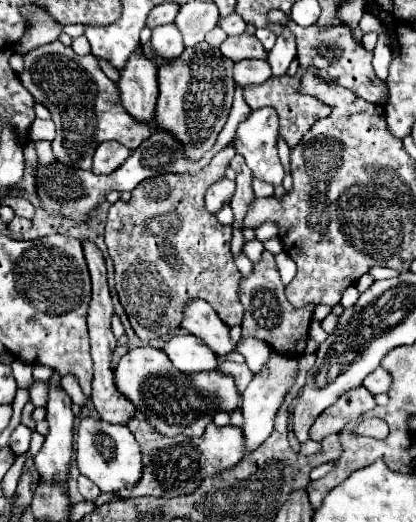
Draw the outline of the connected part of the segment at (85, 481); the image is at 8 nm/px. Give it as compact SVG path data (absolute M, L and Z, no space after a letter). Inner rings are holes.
M80 475L78 477L78 489L80 489L80 493L82 493L82 497L86 501L94 501L100 495L100 489L86 475Z

